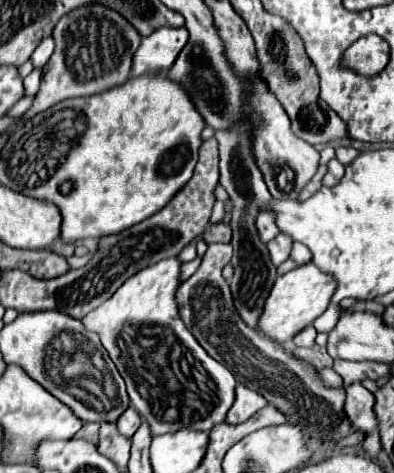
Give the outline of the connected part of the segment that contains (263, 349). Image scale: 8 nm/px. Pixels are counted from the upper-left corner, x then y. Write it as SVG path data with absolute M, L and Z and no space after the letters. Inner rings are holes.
M230 244L208 246L206 254L202 256L200 268L176 292L182 322L186 324L186 328L190 328L202 348L232 372L238 384L260 392L288 418L290 424L298 424L304 436L312 436L314 440L322 442L342 440L342 436L348 436L354 430L342 410L346 398L344 388L324 388L314 366L298 360L294 354L272 344L268 338L260 336L242 322L232 304L230 286L222 278L222 268L230 262L230 258Z

